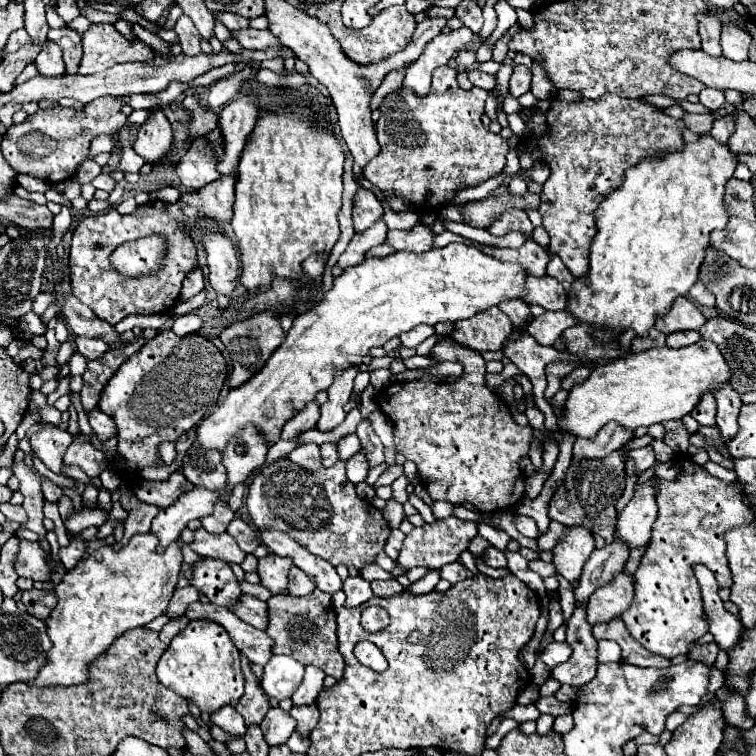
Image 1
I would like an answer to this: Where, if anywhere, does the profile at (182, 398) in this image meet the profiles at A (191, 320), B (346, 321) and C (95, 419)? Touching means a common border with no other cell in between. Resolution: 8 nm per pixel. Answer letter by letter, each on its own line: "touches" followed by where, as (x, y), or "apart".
A: touches (183, 335)
B: touches (206, 416)
C: touches (112, 419)

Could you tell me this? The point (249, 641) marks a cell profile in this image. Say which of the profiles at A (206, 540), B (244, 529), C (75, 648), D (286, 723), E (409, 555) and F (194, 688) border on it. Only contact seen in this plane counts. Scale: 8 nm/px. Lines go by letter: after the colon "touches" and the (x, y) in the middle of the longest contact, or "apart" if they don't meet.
A: apart
B: apart
C: apart
D: apart
E: apart
F: touches (221, 628)

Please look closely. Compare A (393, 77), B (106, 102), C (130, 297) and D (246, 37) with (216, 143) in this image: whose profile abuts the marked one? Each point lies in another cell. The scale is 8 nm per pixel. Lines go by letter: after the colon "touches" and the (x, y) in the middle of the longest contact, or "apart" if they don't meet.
A: apart
B: apart
C: touches (202, 186)
D: apart

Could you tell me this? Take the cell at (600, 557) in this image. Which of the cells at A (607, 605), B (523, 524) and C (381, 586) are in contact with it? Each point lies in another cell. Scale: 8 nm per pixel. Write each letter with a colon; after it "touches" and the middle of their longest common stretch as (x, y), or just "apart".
A: touches (602, 586)
B: apart
C: apart

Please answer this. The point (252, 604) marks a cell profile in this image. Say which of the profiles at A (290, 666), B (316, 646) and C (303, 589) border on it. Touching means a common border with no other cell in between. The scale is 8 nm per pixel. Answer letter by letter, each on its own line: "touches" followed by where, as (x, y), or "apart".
A: apart
B: touches (267, 614)
C: apart

